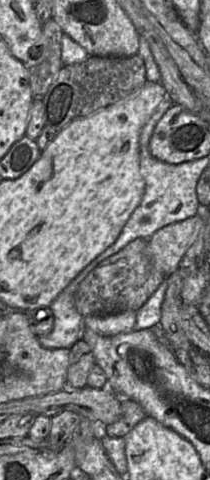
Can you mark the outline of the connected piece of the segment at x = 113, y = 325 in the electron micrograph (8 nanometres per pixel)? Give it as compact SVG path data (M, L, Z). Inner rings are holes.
M125 311L84 317L83 329L89 329L102 336L112 337L133 331L135 323L136 312Z

